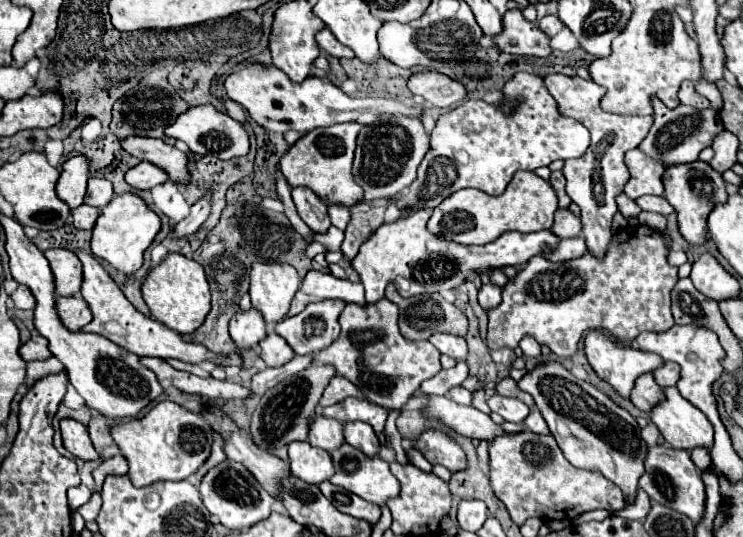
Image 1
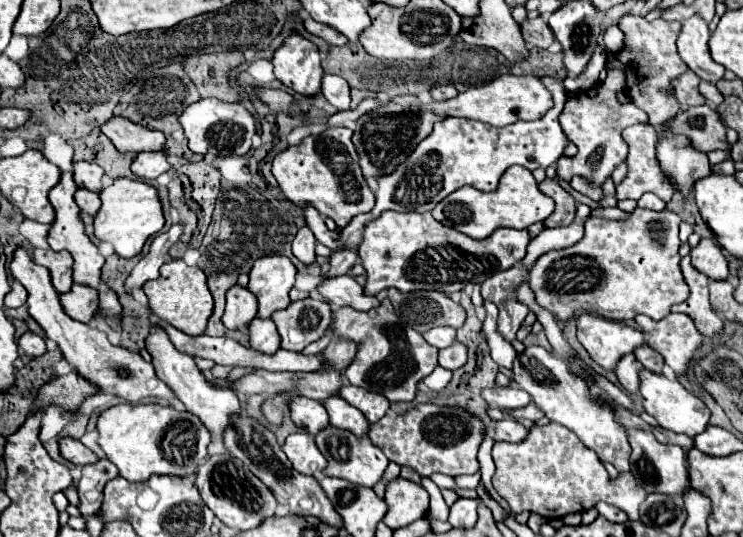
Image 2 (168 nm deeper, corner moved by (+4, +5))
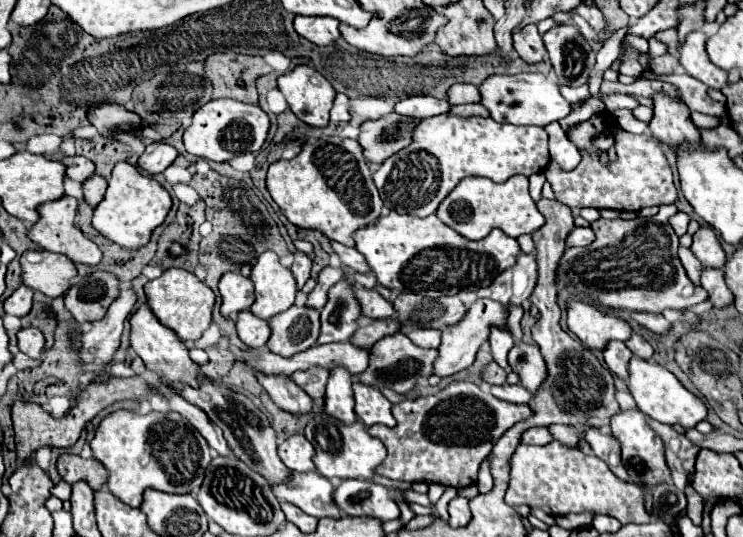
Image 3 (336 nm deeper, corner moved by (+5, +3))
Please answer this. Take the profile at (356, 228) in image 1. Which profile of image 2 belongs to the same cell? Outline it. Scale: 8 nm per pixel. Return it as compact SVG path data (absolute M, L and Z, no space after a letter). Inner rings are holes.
M355 248L333 252L329 256L329 270L323 274L323 278L333 278L333 276L347 274L353 268L353 264L355 264L355 256L357 256Z

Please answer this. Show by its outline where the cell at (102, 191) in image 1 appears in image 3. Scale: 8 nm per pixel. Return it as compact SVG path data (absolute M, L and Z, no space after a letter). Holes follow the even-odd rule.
M68 156L62 160L66 166L66 176L72 178L74 182L84 182L94 174L94 164L92 160L84 158L84 156Z

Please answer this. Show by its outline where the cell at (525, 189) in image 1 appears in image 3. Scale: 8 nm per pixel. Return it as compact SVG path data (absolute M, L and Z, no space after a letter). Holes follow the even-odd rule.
M512 176L502 184L496 184L488 178L464 178L448 198L438 206L436 216L448 224L452 230L462 234L468 240L480 240L490 234L492 228L500 228L512 238L518 238L520 234L532 234L544 224L544 216L536 208L536 202L532 200L528 192L528 178L526 176Z

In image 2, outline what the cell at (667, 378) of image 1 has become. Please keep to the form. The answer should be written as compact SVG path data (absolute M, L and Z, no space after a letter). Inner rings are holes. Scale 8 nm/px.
M641 344L641 346L637 346L635 348L635 352L633 352L635 356L637 356L637 360L647 368L647 370L651 370L651 372L661 372L661 368L663 368L663 358L661 358L661 354L657 354L653 348L649 348L647 344Z

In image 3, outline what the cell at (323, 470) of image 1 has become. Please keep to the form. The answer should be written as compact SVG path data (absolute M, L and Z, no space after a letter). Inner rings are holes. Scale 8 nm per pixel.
M290 436L278 446L278 454L282 462L292 470L292 472L314 472L314 448L312 444L302 436Z

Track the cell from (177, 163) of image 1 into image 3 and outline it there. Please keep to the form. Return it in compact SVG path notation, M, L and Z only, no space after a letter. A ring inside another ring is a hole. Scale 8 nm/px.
M102 104L98 108L88 110L88 120L96 126L96 130L102 136L108 136L108 128L116 128L116 124L128 124L128 120L132 120L132 124L136 124L136 120L142 120L142 118L138 114L126 110L124 106Z

